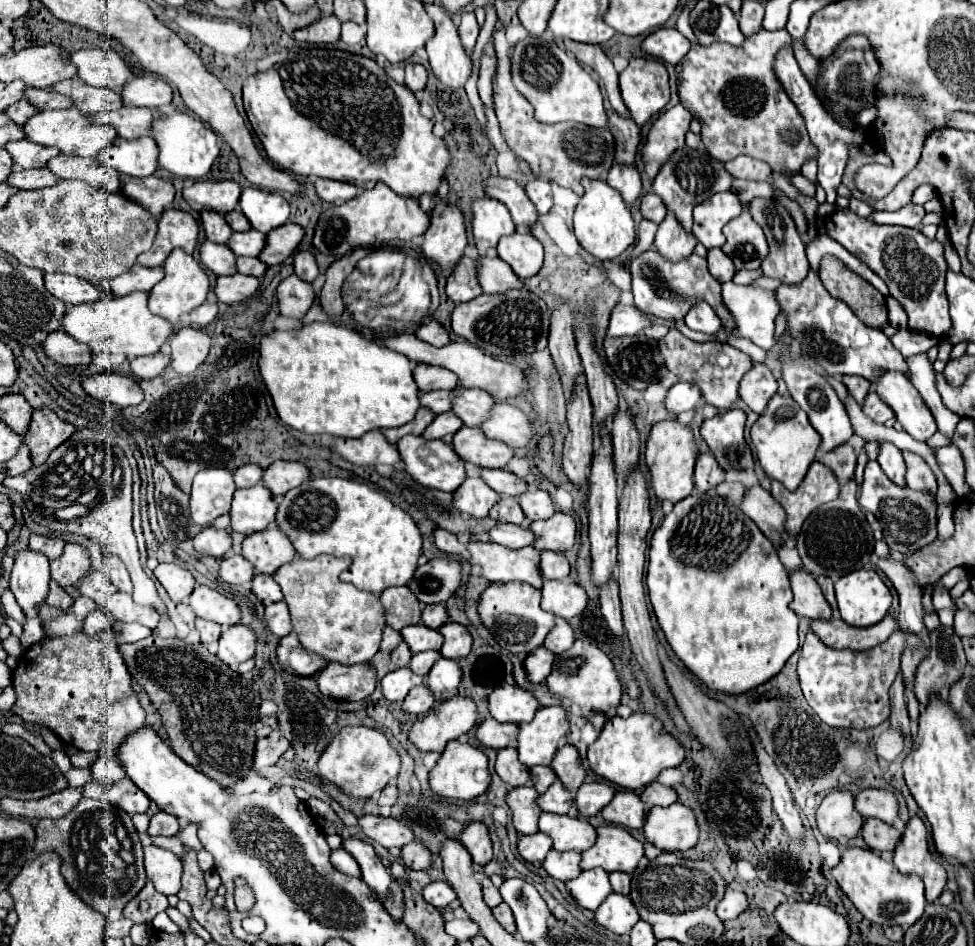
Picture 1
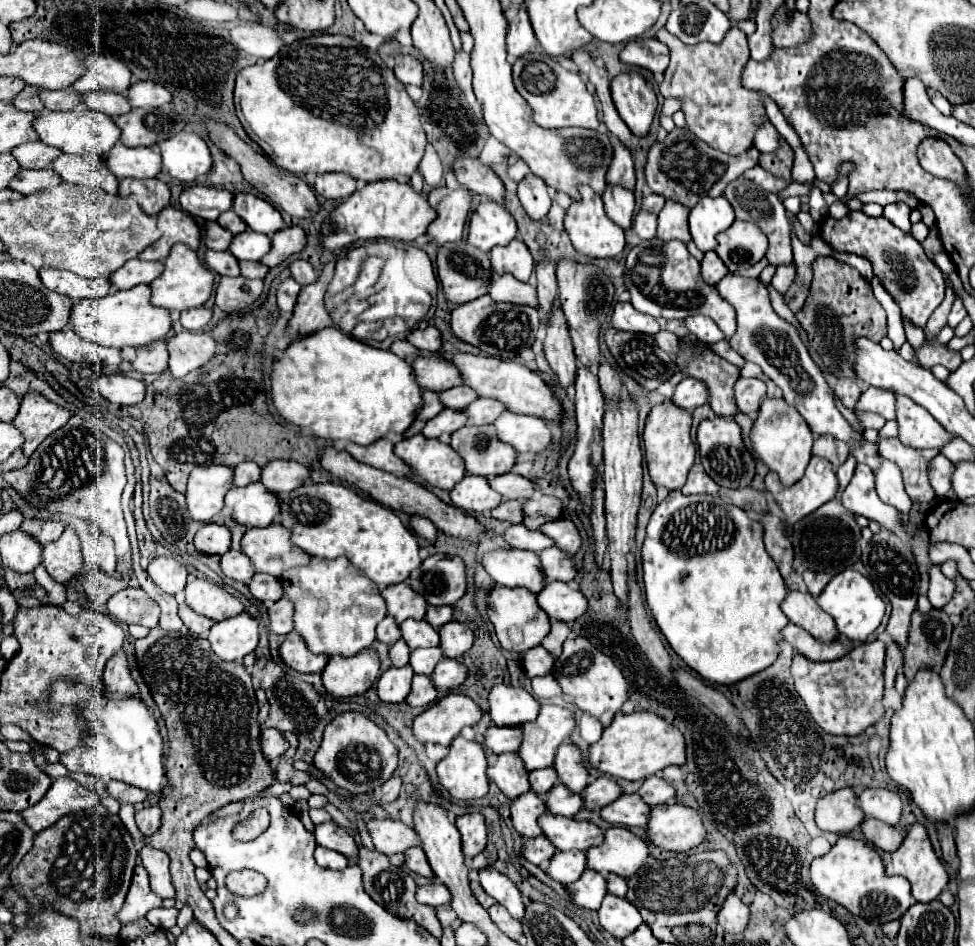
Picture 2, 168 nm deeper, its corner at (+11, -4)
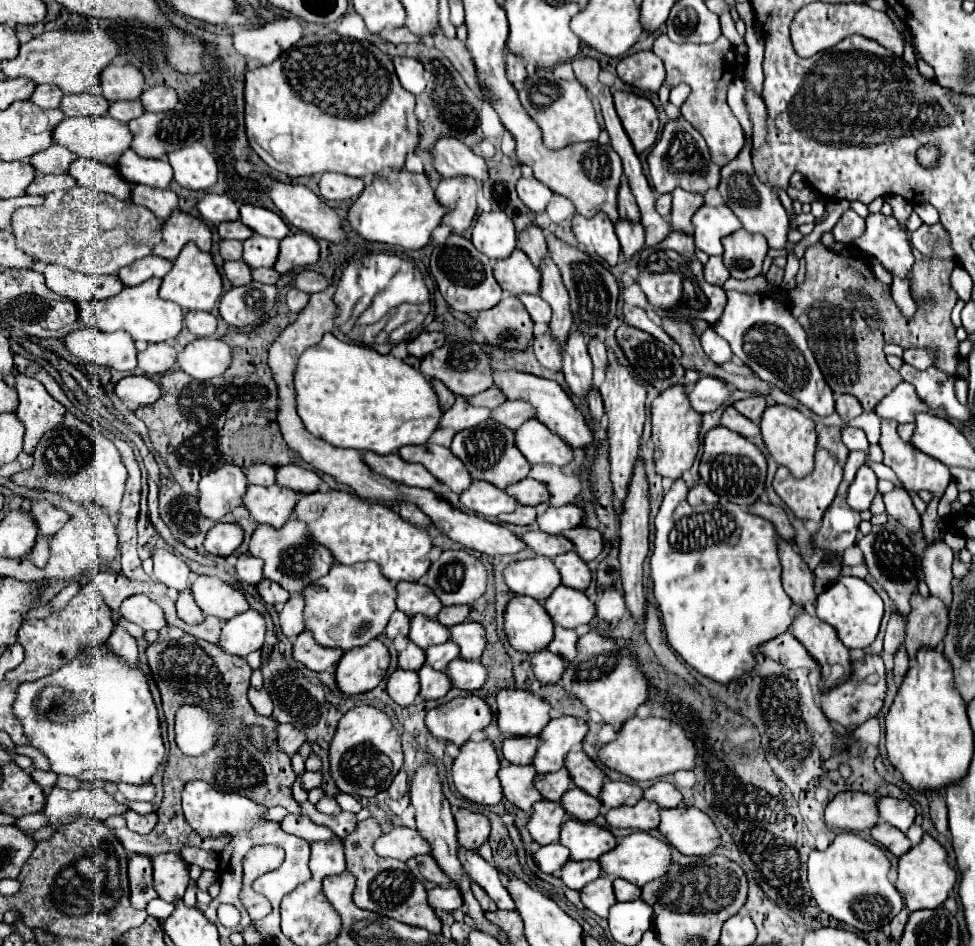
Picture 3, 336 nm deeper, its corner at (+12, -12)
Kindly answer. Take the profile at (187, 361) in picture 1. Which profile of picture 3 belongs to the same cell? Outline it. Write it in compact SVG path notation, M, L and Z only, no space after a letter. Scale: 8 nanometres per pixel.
M196 338L180 354L176 366L196 380L224 374L232 362L232 348L224 340Z

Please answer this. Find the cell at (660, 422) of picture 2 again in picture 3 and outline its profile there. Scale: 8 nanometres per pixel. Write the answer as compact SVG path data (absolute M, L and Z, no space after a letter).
M682 384L666 388L652 402L652 442L654 442L656 472L660 476L676 480L686 470L690 470L700 448L700 426L702 426L702 414L692 408L686 388Z

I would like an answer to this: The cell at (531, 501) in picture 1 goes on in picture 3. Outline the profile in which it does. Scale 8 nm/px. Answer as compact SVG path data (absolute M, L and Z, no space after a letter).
M576 504L550 506L542 514L538 514L538 528L548 534L560 534L564 530L584 524L584 520L586 520L586 512Z

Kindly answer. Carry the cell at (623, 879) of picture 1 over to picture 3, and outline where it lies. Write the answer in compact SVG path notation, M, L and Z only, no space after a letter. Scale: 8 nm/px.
M616 878L614 880L614 894L616 894L618 902L628 902L628 900L638 900L642 890L624 878Z

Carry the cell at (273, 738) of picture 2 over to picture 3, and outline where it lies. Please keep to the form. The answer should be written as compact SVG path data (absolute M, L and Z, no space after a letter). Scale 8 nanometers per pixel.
M280 724L278 726L278 742L280 742L280 746L284 746L284 752L288 756L292 756L306 742L306 734L300 732L298 728L294 728L292 724Z

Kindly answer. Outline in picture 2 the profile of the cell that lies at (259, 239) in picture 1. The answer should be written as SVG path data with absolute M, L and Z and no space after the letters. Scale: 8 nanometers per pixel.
M245 230L233 236L229 252L237 260L261 260L271 248L271 238L265 234L257 234L253 230Z

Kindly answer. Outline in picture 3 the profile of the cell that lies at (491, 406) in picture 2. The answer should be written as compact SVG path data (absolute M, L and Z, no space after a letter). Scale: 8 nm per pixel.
M508 400L504 406L498 406L496 410L492 410L492 418L508 428L518 428L524 422L536 418L536 410L534 406L530 406L524 400Z

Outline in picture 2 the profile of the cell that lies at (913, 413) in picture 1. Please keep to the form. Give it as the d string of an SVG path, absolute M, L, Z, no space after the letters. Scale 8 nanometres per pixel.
M897 394L897 428L899 440L911 448L941 448L953 438L927 410L917 406L911 398Z

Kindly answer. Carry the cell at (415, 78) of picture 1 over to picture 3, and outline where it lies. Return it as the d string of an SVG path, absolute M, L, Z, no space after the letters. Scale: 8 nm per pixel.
M396 56L394 58L394 68L396 74L402 82L402 86L412 92L412 94L420 94L426 88L426 78L424 78L424 68L418 60L414 58L406 58L406 56Z

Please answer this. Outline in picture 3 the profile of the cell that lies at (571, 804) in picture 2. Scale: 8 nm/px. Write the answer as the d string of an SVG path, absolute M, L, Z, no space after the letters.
M572 786L572 788L564 794L562 804L564 804L564 810L566 810L570 816L574 816L574 818L578 818L578 820L582 820L582 822L594 820L594 818L600 814L600 810L602 810L600 798L594 798L594 796L590 796L590 794L586 794L586 792L580 790L578 786Z

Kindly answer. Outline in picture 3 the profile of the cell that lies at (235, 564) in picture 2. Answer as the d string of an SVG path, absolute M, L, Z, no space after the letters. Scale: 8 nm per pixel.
M242 554L242 556L238 556L238 562L236 562L238 578L248 584L258 584L262 580L262 566L264 566L264 562L260 558Z

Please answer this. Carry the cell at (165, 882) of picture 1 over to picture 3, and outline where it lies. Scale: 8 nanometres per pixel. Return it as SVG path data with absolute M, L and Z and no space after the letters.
M158 854L152 860L154 866L154 888L158 896L166 902L174 902L184 896L184 890L190 882L188 864L178 854Z

